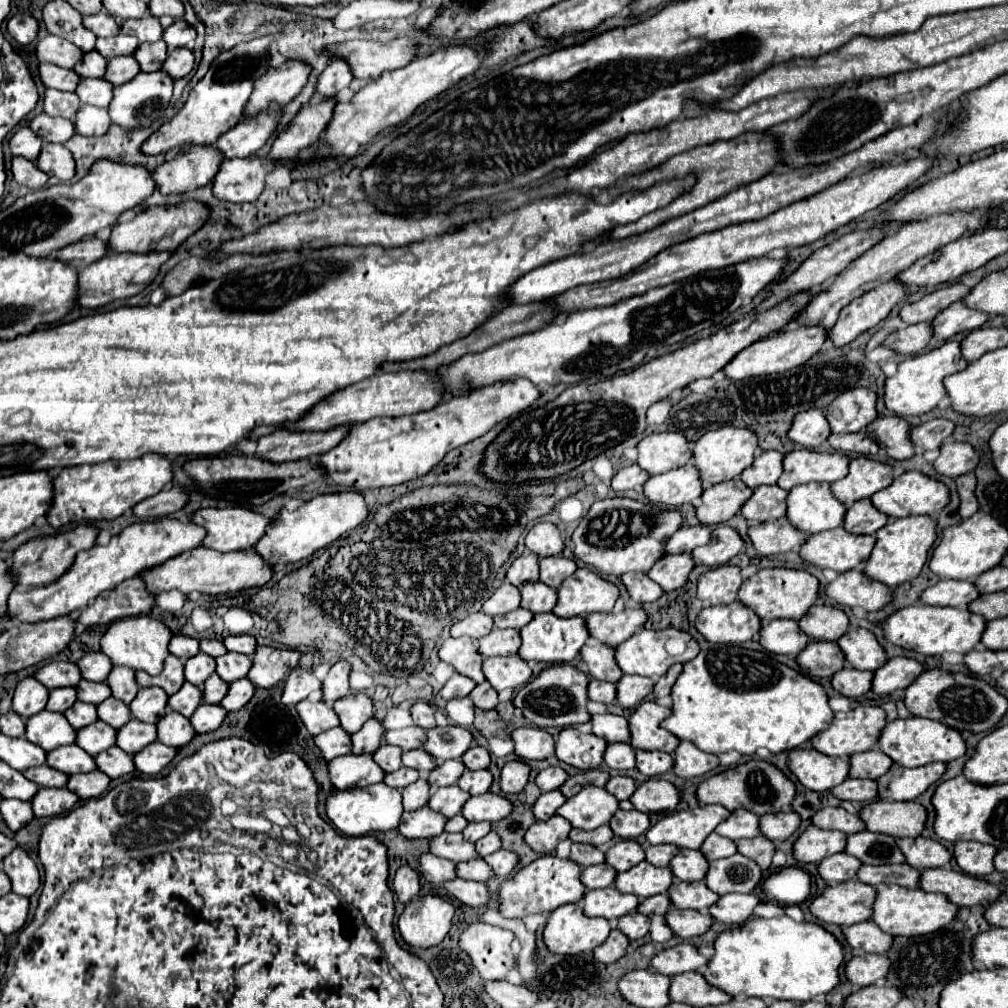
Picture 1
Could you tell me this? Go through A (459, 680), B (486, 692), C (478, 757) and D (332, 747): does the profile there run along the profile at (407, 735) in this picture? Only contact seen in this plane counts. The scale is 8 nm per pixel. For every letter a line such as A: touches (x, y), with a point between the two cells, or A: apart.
A: apart
B: apart
C: apart
D: apart

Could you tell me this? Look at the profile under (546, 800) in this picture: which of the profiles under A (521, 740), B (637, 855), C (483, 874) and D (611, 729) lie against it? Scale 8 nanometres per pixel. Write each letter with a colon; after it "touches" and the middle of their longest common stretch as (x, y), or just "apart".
A: apart
B: apart
C: apart
D: apart

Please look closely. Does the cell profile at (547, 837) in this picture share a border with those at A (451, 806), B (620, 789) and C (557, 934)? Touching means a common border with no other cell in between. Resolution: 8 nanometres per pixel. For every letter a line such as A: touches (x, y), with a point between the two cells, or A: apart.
A: apart
B: apart
C: apart

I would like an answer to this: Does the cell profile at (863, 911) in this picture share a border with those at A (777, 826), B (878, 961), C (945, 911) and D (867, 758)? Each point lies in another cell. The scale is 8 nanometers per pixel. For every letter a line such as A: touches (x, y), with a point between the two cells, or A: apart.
A: apart
B: apart
C: touches (873, 901)
D: apart

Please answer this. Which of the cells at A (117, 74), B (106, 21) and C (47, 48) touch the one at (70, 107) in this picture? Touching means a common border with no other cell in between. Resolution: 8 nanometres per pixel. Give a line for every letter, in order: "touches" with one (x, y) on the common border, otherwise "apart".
A: apart
B: apart
C: apart

